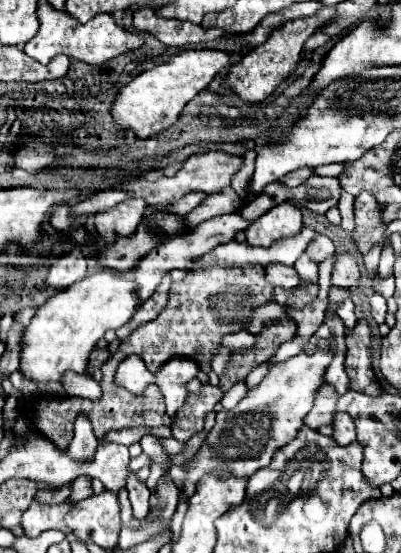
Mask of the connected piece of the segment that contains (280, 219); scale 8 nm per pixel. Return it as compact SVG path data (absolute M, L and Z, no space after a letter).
M283 202L271 208L269 212L265 212L261 218L257 218L245 230L245 236L247 236L247 244L269 248L281 238L295 236L301 228L303 228L301 210L291 202Z

